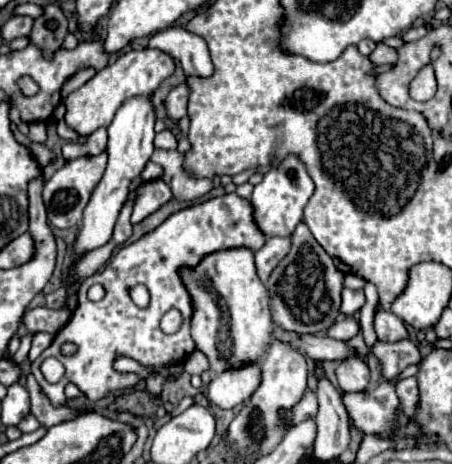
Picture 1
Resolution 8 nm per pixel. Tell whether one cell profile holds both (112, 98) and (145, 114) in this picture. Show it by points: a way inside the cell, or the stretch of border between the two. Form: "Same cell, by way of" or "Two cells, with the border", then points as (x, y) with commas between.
Two cells, with the border (107, 128), (114, 120), (115, 114), (122, 106), (122, 103), (126, 102), (126, 99), (138, 95), (152, 94)

